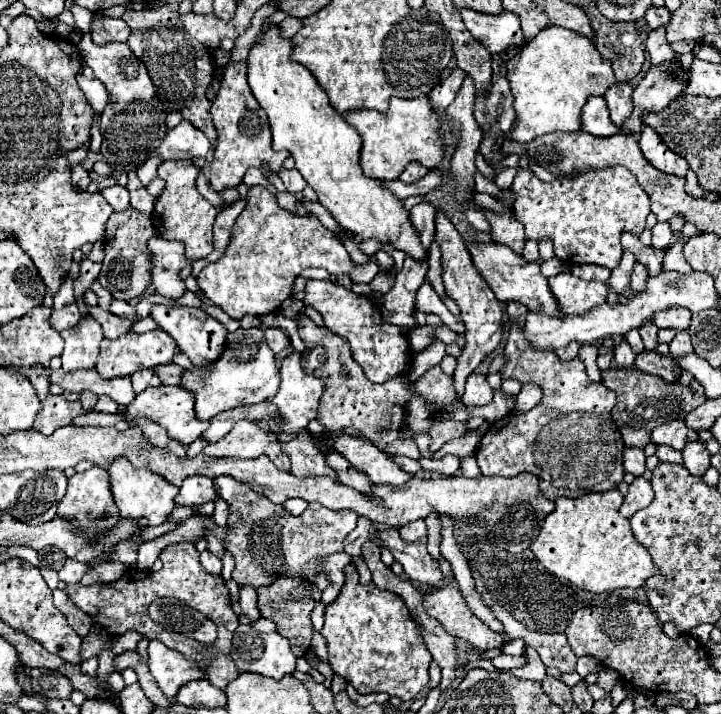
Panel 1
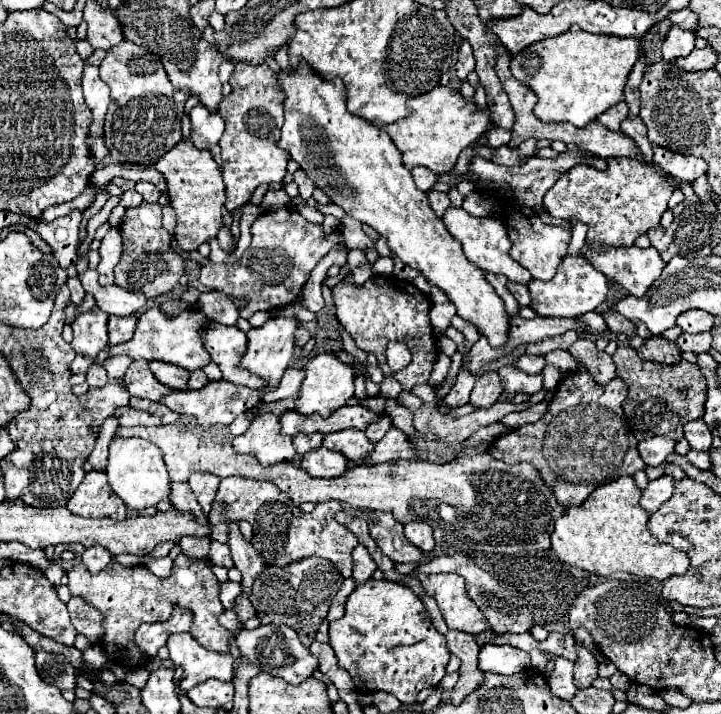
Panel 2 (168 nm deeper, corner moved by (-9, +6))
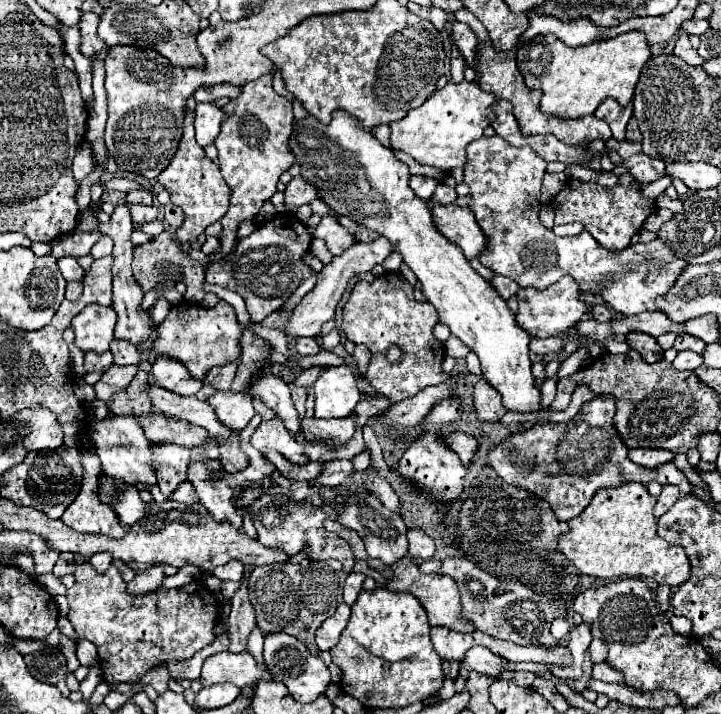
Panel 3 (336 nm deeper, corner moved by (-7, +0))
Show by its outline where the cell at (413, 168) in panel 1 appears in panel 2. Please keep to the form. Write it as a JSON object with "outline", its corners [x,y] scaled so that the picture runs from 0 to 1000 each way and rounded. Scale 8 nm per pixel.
{"outline":[[[581,232],[581,235],[573,235],[570,241],[573,241],[573,252],[576,252],[578,263],[587,269],[595,269],[601,263],[601,258],[609,252],[609,246],[603,241],[595,241],[595,235]]]}

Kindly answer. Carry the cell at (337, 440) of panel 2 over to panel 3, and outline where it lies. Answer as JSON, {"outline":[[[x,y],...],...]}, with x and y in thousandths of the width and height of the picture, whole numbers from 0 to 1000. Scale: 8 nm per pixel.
{"outline":[[[434,542],[424,543],[426,562],[424,578],[419,591],[419,604],[429,619],[459,619],[462,625],[479,625],[490,608],[492,594],[487,585],[473,588],[440,588],[436,583],[436,549]]]}

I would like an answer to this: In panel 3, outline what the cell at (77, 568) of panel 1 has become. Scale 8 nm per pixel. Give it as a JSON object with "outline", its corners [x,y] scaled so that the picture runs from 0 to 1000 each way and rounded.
{"outline":[[[140,773],[140,776],[132,776],[132,779],[126,779],[123,782],[123,790],[135,798],[135,801],[146,801],[151,793],[154,793],[154,776],[148,776],[148,773]]]}

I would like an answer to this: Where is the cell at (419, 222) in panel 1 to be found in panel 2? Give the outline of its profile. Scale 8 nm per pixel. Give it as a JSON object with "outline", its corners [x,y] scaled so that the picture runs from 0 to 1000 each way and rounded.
{"outline":[[[595,269],[595,283],[603,291],[606,303],[614,303],[617,294],[626,289],[626,280],[623,280],[620,269]]]}

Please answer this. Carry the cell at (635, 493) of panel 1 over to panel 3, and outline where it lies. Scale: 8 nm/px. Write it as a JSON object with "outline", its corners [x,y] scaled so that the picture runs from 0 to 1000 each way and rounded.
{"outline":[[[931,678],[920,681],[920,689],[911,697],[911,706],[906,711],[906,720],[914,725],[920,717],[925,717],[939,703],[939,697],[942,697],[942,683],[939,681],[931,681]]]}

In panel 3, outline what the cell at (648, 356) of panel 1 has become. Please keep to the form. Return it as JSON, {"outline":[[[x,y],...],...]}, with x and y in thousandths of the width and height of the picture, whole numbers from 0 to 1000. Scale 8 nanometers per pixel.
{"outline":[[[886,465],[870,468],[870,482],[872,482],[872,487],[883,490],[892,499],[892,504],[900,510],[920,504],[920,487],[900,468],[886,468]]]}

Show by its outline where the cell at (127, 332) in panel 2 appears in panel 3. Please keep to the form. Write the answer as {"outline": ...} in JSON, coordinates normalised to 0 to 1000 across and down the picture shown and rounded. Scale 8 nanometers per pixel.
{"outline":[[[157,476],[154,479],[154,496],[157,496],[157,507],[165,513],[176,513],[176,510],[193,510],[196,499],[190,493],[190,487],[182,479],[168,479],[168,476]]]}

